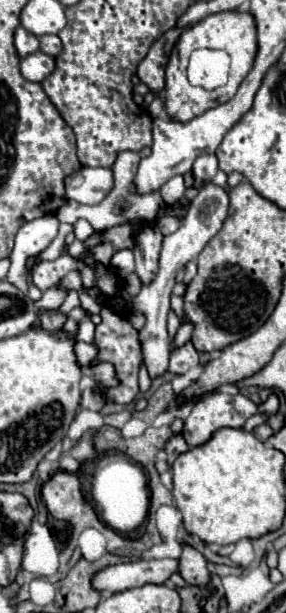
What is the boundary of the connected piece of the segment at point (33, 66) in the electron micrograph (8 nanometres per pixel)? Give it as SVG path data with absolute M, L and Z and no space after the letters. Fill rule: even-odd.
M36 51L36 53L32 53L32 55L28 55L28 57L24 57L24 59L20 61L20 71L22 71L22 75L24 75L28 81L36 81L36 83L40 83L40 81L44 81L46 77L50 77L52 71L54 71L54 67L56 67L54 57L46 55L46 53L42 53L42 51Z

